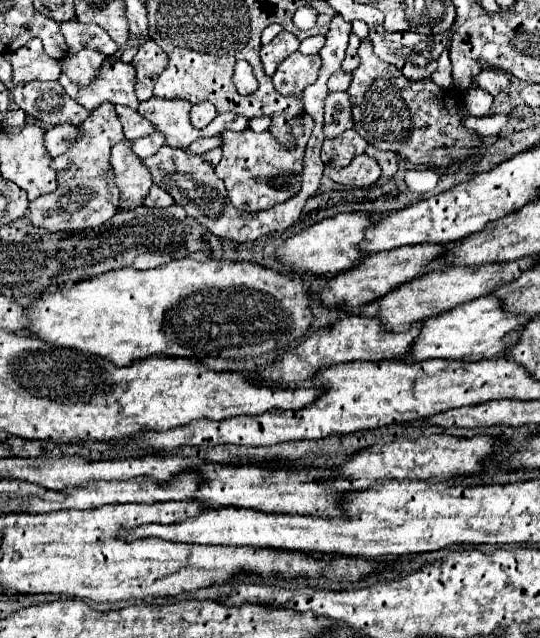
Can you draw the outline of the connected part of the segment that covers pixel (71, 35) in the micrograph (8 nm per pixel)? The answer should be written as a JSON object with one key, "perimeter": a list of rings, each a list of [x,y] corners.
{"perimeter":[[[72,19],[64,21],[60,27],[66,37],[70,55],[78,53],[82,47],[94,47],[102,55],[114,55],[118,51],[118,45],[106,35],[106,31],[102,31],[102,27],[94,23],[78,23],[76,19]]]}

